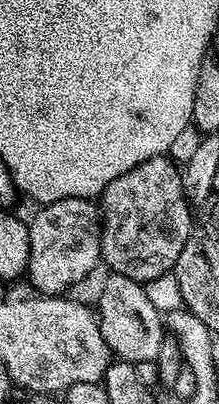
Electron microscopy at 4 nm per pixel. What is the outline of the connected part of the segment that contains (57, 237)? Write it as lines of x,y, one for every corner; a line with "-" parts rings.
62,198
56,202
48,202
42,208
36,209
39,210
35,214
35,219
30,219
27,231
29,232
29,264
27,265
26,277
31,278
31,282
36,286
38,293
43,296
63,296
68,293
67,290
70,286
75,286
78,284
82,278
87,278
95,270
95,265
99,266
101,259
99,253
99,237
100,237
100,225
101,225
101,215
100,207
96,205
92,199
89,198

